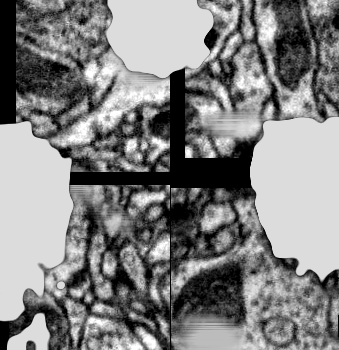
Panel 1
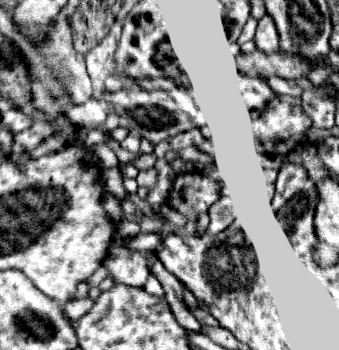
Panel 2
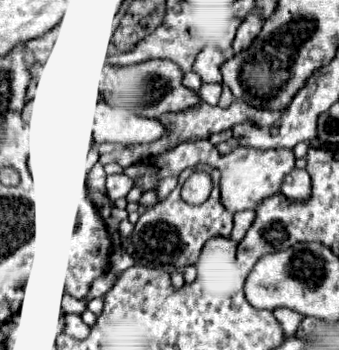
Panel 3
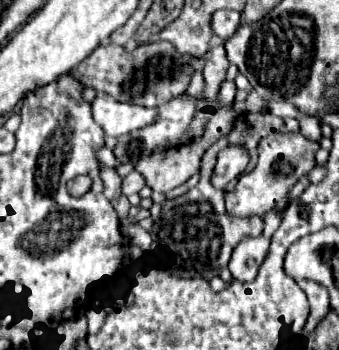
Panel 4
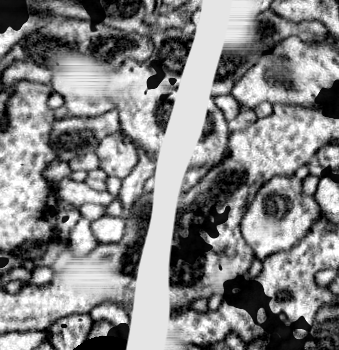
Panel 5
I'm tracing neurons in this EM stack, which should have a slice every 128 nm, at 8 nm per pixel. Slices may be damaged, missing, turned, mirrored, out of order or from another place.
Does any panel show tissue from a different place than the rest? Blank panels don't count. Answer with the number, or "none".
none

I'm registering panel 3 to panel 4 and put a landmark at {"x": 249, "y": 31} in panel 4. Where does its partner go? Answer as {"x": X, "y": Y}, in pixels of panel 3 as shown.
{"x": 239, "y": 48}

